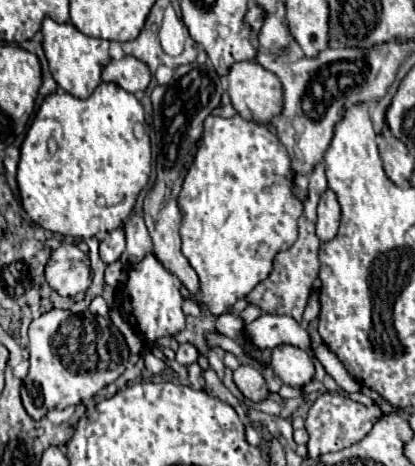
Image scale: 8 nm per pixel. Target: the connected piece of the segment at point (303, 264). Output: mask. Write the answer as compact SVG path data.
M318 164L314 168L314 172L308 176L308 182L310 182L308 198L304 200L304 212L298 218L298 238L296 238L296 242L286 252L276 254L274 268L272 268L270 276L266 280L262 280L250 294L244 296L248 300L248 304L258 306L266 314L286 314L286 316L292 316L298 322L302 322L302 312L306 308L312 284L318 278L318 270L320 270L320 262L318 262L320 240L316 236L314 226L316 226L316 206L318 206L320 194L328 188L322 164Z

